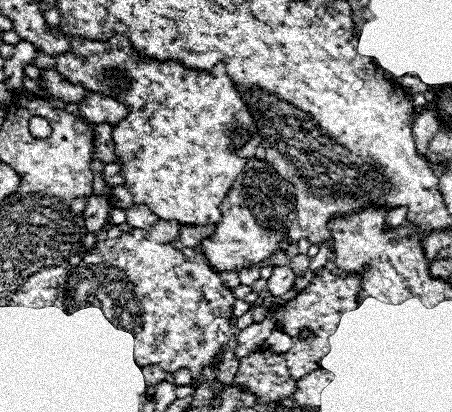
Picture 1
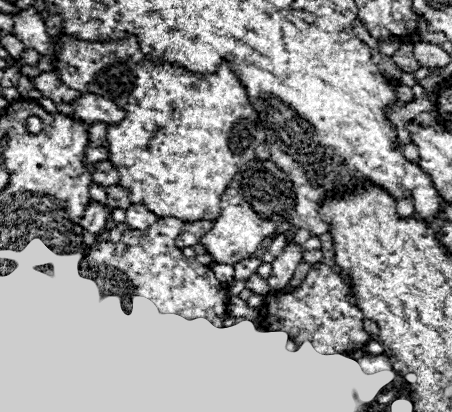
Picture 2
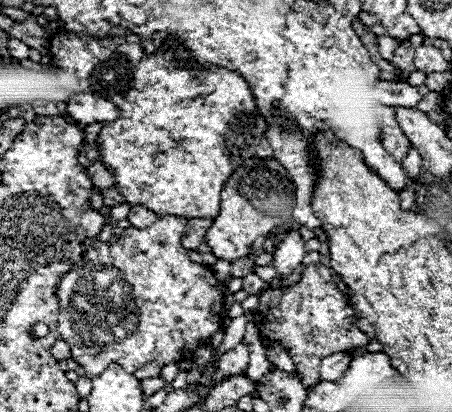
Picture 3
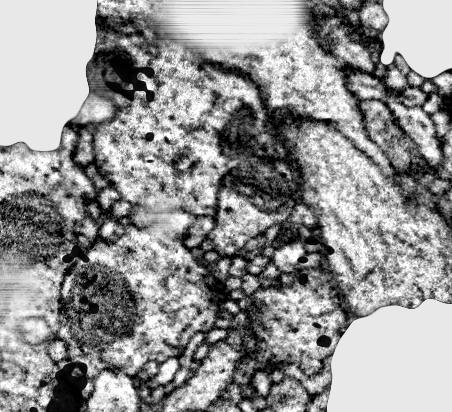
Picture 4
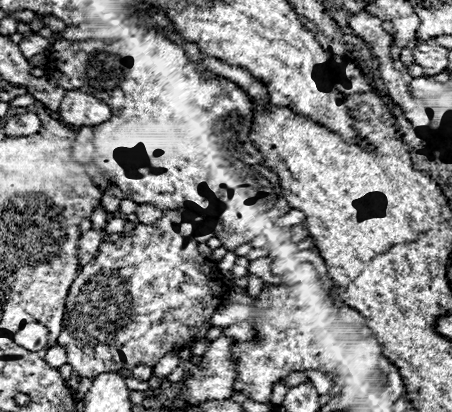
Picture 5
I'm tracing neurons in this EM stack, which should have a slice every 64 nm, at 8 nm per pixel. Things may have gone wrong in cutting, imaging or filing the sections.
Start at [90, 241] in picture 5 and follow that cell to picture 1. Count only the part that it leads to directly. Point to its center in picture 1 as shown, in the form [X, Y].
[98, 211]

